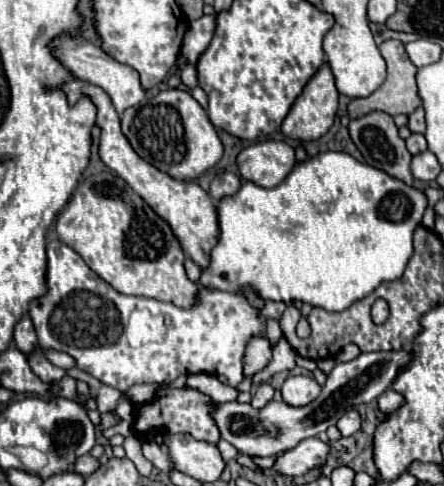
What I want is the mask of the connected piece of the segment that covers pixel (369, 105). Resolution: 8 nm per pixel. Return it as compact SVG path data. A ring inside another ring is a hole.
M384 41L380 45L380 53L388 65L388 77L386 81L382 83L380 89L376 89L370 97L362 97L362 99L352 99L352 103L348 105L348 113L350 117L360 117L360 115L366 115L366 113L372 113L372 111L382 111L382 113L388 113L388 115L398 115L398 113L404 113L404 115L410 115L414 109L420 107L420 99L418 99L418 91L416 91L416 67L410 63L406 51L404 51L404 43L400 41Z

